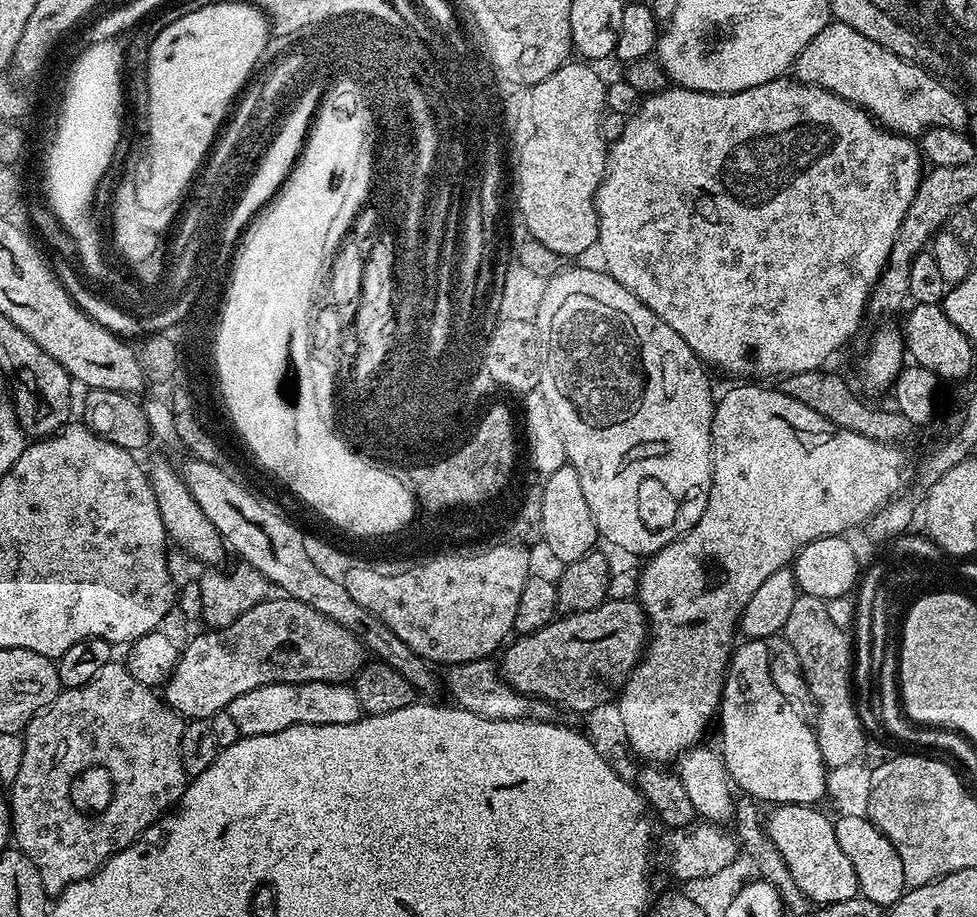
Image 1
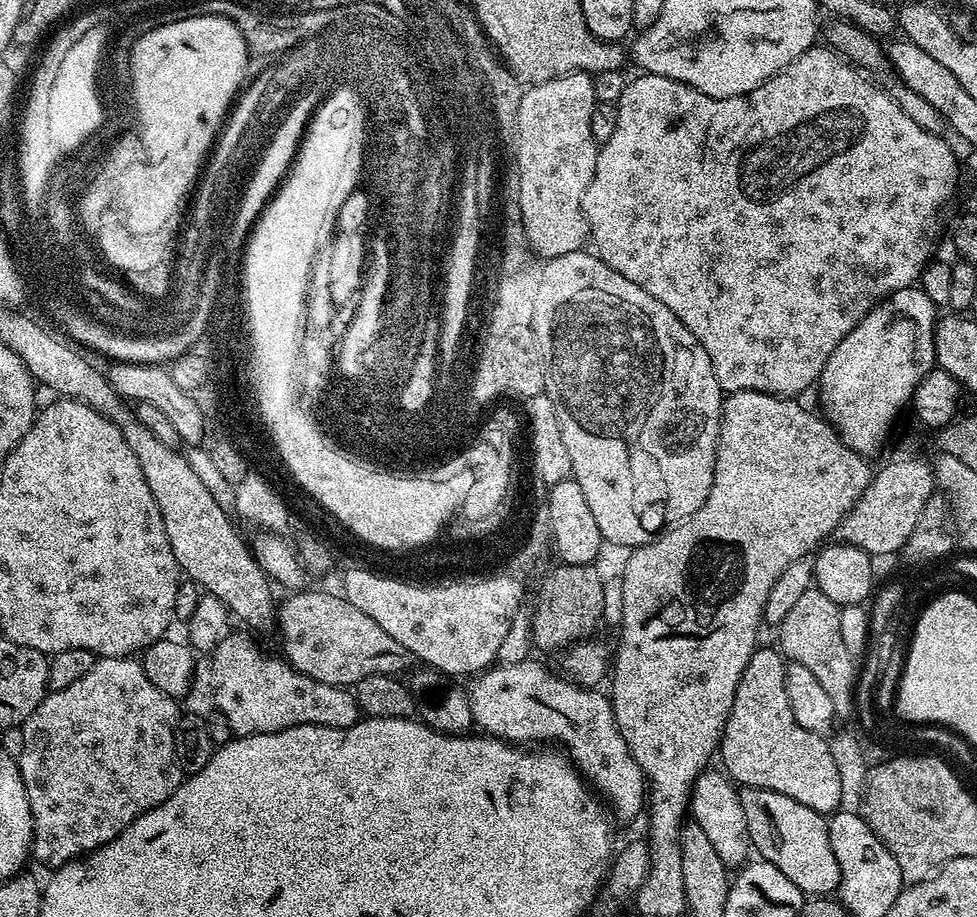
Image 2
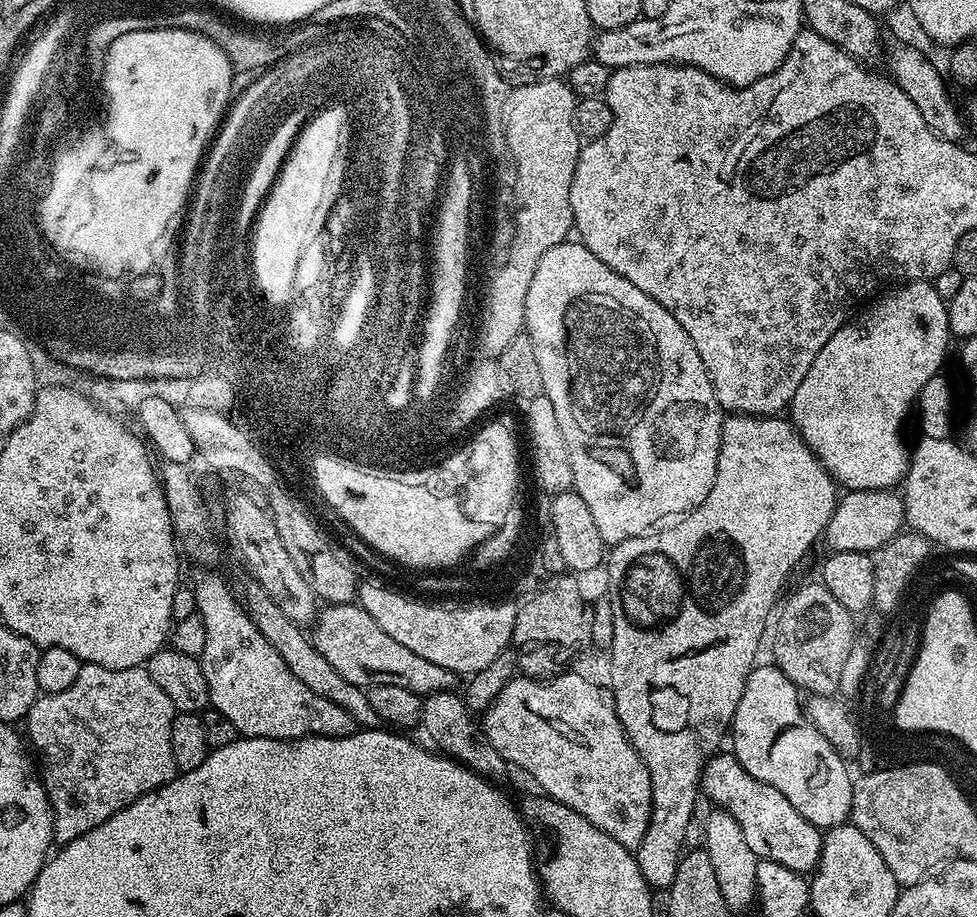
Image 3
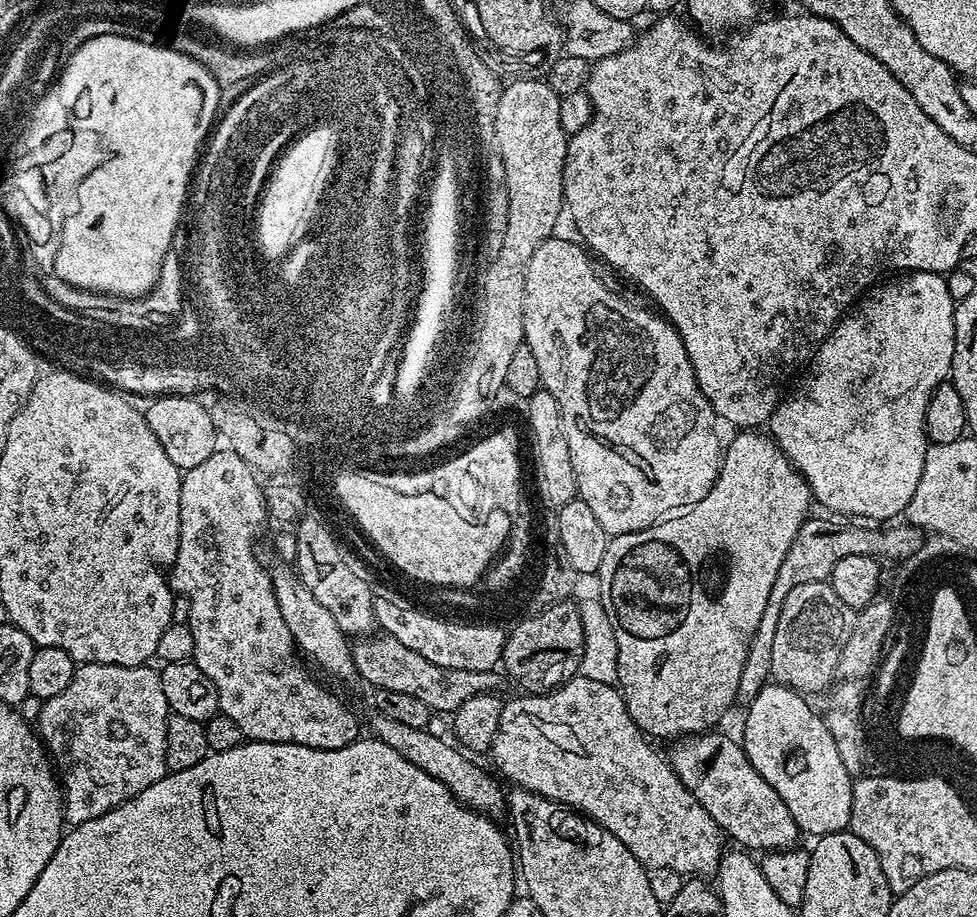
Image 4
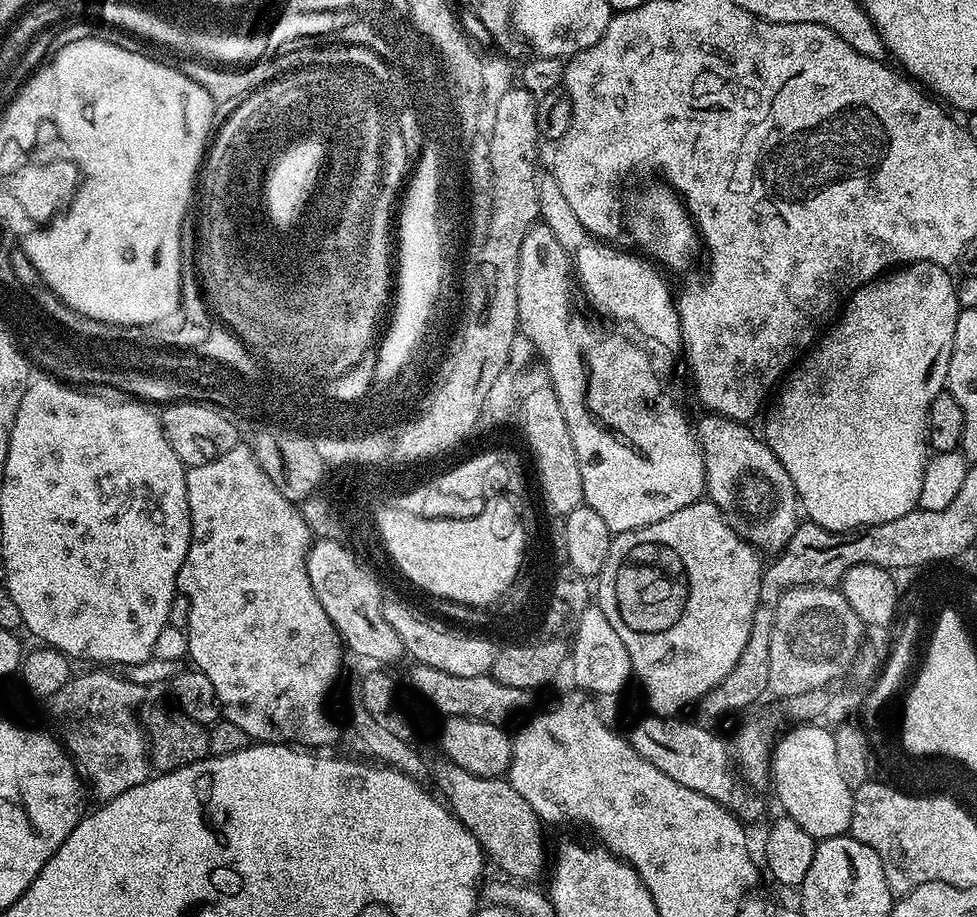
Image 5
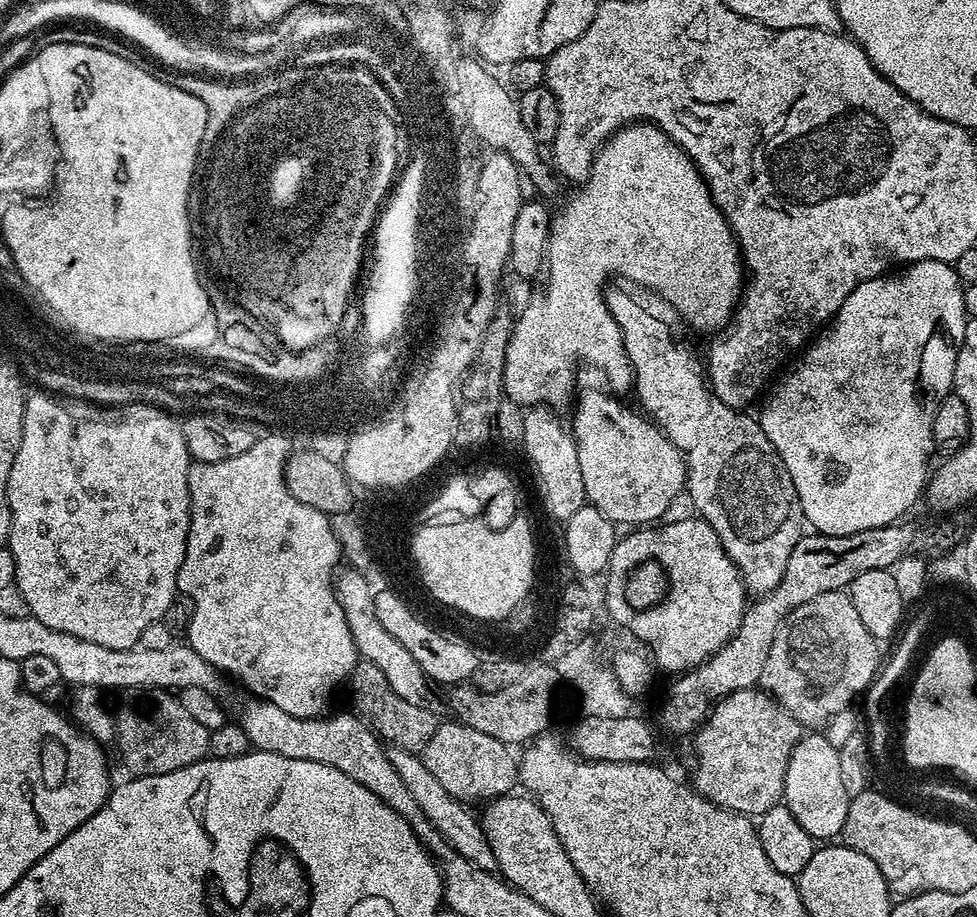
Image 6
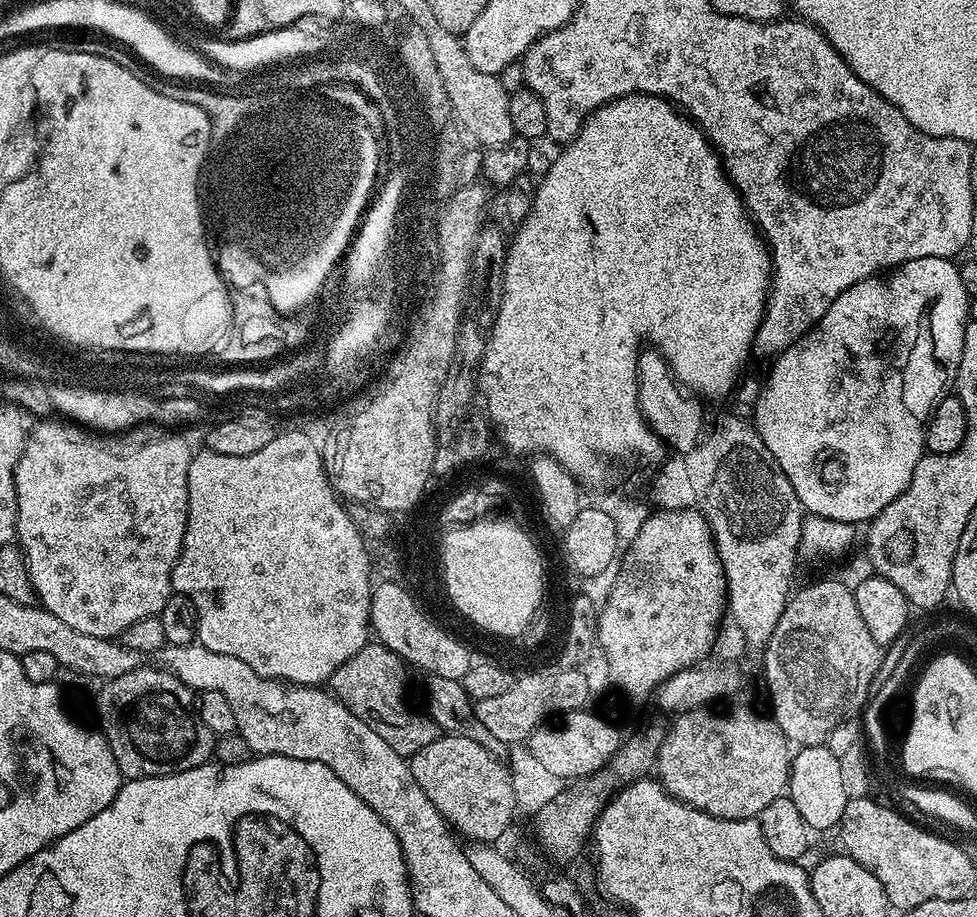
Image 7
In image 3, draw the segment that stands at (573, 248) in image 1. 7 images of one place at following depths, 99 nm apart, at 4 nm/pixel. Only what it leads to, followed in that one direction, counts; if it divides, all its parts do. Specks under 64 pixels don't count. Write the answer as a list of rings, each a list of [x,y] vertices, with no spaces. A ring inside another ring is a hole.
[[[539,78],[533,84],[517,83],[513,92],[510,94],[510,107],[508,107],[508,120],[506,126],[506,142],[511,145],[511,152],[516,152],[516,160],[520,161],[520,230],[517,237],[510,241],[512,257],[508,261],[508,268],[496,276],[496,284],[492,284],[492,296],[488,296],[487,311],[484,313],[484,342],[488,349],[495,349],[498,353],[506,350],[514,338],[525,331],[524,315],[526,314],[526,290],[530,290],[530,281],[534,279],[534,270],[538,270],[538,262],[542,259],[542,254],[550,250],[550,246],[558,246],[569,239],[568,231],[573,231],[572,211],[570,210],[570,182],[574,182],[574,166],[578,166],[578,154],[582,147],[582,135],[576,128],[575,108],[578,97],[564,78]]]

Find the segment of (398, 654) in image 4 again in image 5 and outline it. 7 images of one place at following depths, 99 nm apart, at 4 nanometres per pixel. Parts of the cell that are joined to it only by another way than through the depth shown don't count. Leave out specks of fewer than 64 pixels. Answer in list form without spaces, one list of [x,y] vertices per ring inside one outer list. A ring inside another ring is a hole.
[[[413,663],[408,672],[408,680],[416,687],[416,692],[432,708],[441,712],[441,717],[465,716],[485,720],[491,724],[503,725],[504,720],[524,712],[532,704],[533,693],[527,688],[502,686],[491,674],[478,678],[462,678],[459,674],[445,674],[434,670],[434,666]]]

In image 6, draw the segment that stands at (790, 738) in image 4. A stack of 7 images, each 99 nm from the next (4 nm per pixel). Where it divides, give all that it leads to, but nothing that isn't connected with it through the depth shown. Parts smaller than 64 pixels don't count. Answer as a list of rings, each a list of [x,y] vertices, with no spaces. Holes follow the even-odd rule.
[[[804,734],[792,748],[790,762],[786,766],[786,782],[784,783],[783,803],[788,805],[790,814],[798,818],[802,830],[810,834],[817,842],[832,842],[843,833],[846,826],[846,810],[849,798],[845,787],[841,783],[841,767],[839,765],[839,754],[837,749],[827,741],[824,734]]]

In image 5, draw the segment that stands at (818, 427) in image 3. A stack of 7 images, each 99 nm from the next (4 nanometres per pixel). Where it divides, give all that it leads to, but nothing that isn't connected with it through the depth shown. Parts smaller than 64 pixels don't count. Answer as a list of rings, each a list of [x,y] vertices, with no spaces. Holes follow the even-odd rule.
[[[906,264],[861,286],[848,297],[835,323],[815,341],[811,351],[787,373],[779,389],[781,392],[776,405],[772,409],[767,409],[768,421],[764,424],[764,432],[762,431],[763,439],[768,449],[778,458],[778,462],[786,466],[786,474],[790,474],[790,482],[796,491],[799,507],[803,515],[804,512],[808,515],[805,517],[811,523],[831,532],[850,532],[857,528],[869,528],[871,524],[894,522],[894,518],[902,518],[902,514],[911,512],[919,505],[923,476],[930,459],[928,411],[930,402],[934,402],[934,398],[938,398],[938,394],[945,391],[948,383],[950,354],[954,346],[954,326],[961,309],[956,297],[957,281],[952,280],[948,272],[951,271],[943,264]]]

